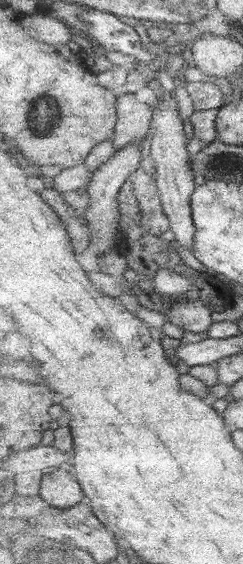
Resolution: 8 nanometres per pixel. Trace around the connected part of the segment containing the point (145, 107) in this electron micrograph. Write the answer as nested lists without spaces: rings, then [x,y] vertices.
[[[118,93],[116,132],[114,144],[118,150],[126,145],[143,141],[151,133],[155,109],[151,104],[137,101],[135,94]]]

